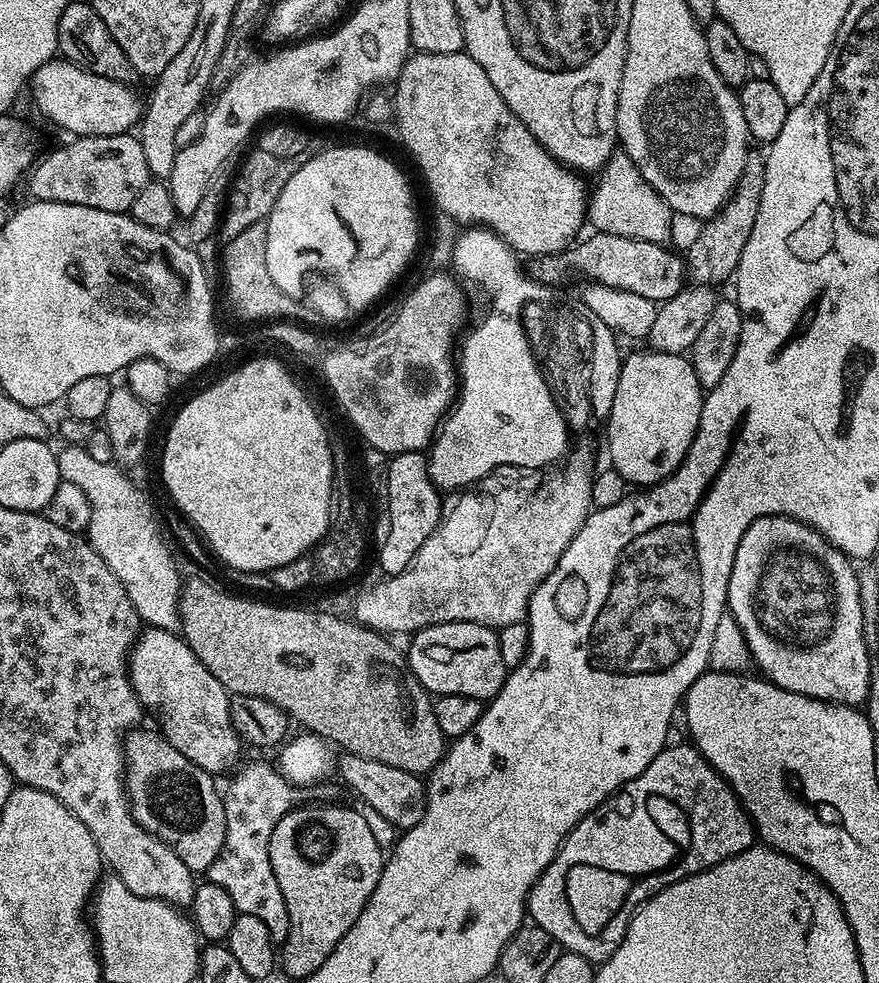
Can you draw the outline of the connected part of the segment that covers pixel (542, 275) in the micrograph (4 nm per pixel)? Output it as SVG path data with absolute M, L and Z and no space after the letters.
M594 232L591 233L591 235L592 236L584 242L579 241L555 256L542 256L533 259L531 261L532 268L530 267L531 275L542 284L556 286L559 285L559 280L567 274L568 268L580 270L586 276L584 278L593 283L610 286L612 289L626 290L628 293L636 293L641 295L642 298L649 298L649 300L657 304L669 300L684 287L686 282L686 264L683 257L673 249L663 244L646 242L644 240L632 239L620 235L602 232Z

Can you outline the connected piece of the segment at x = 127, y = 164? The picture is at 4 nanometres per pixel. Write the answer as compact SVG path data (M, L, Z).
M135 135L122 136L81 136L69 139L65 148L56 148L45 160L39 159L26 177L29 197L32 200L46 202L62 202L78 206L94 206L94 210L110 210L111 212L128 212L134 198L150 182L146 154L142 154L142 146Z

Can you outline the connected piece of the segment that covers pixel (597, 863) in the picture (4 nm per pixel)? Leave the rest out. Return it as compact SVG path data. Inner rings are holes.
M688 742L680 746L664 747L662 751L656 753L656 757L650 760L645 768L640 769L635 778L628 781L620 791L609 796L607 800L602 801L590 814L583 816L574 826L574 830L570 830L570 834L564 837L564 845L558 850L554 862L550 862L550 866L546 866L546 870L540 875L540 879L536 881L536 885L530 890L526 912L530 917L531 923L537 928L546 930L546 934L550 934L550 938L557 940L561 949L586 958L593 966L599 966L614 954L614 950L618 950L618 946L628 929L628 923L632 920L632 915L651 896L658 894L666 886L670 886L682 878L704 872L726 858L734 858L738 854L742 854L742 850L753 847L757 840L755 827L748 813L741 806L740 799L736 797L731 786L709 766L706 758L702 758L699 750L692 747L691 743Z

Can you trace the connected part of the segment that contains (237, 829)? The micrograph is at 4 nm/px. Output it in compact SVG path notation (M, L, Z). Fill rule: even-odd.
M246 764L235 773L237 776L229 782L228 789L223 789L226 842L222 842L218 858L214 858L214 862L208 867L206 880L207 883L222 886L222 890L230 894L237 913L254 914L254 918L262 918L266 930L270 930L272 943L280 946L290 934L290 914L286 910L286 898L282 898L282 886L278 886L278 878L274 878L274 870L270 866L270 834L274 834L274 826L282 822L286 813L301 803L301 789L286 779L273 765L271 768L268 764Z

